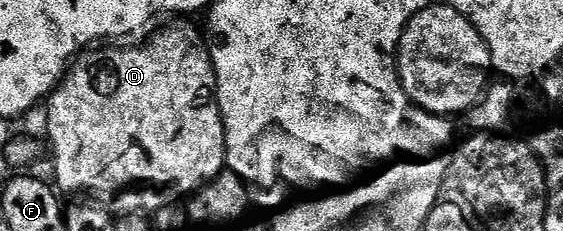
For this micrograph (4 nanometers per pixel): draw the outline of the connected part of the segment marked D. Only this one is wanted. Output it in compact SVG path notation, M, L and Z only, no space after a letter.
M168 21L165 23L168 24L161 31L154 32L141 47L120 47L117 51L89 50L87 54L80 57L85 57L85 59L77 58L71 64L66 75L68 87L57 86L56 90L47 96L48 143L52 146L52 171L56 174L57 184L55 183L55 186L61 192L89 191L90 194L97 195L97 197L92 197L99 200L101 204L110 202L115 195L120 195L123 191L130 190L131 187L145 187L148 191L177 191L178 194L188 197L199 191L204 184L209 183L218 172L225 170L224 126L216 104L216 74L205 36L202 34L201 28L199 31L192 21Z

